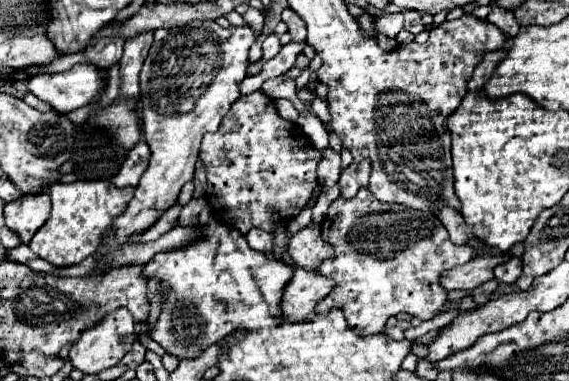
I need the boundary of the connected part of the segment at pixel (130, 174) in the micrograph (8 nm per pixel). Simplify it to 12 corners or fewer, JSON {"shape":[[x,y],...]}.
{"shape":[[146,141],[130,149],[122,169],[112,179],[116,187],[136,187],[148,169]]}

